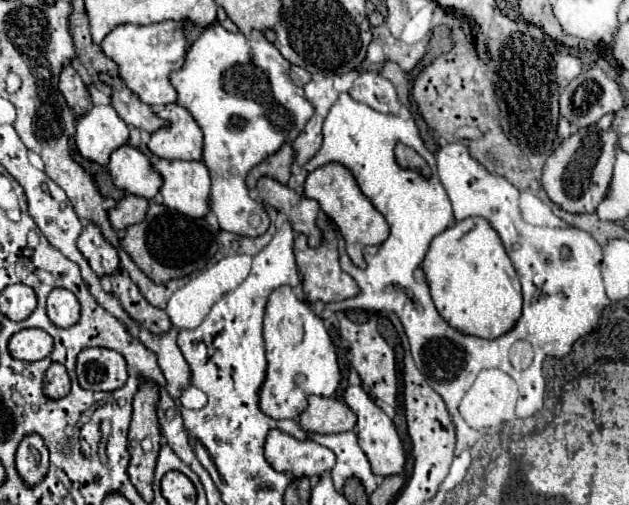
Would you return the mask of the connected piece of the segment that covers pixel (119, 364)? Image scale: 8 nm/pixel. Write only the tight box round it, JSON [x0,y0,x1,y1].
[76,347,128,391]

